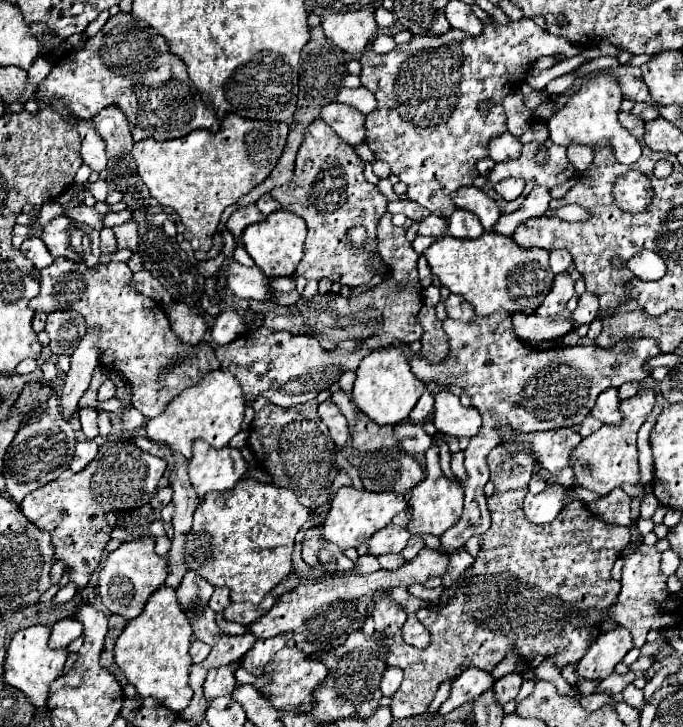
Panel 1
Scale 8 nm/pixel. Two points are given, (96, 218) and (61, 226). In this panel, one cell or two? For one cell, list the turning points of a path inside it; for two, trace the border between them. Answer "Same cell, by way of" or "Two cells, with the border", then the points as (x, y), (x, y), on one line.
Two cells, with the border (65, 214), (68, 217), (70, 217), (70, 219), (73, 219), (75, 222), (85, 223), (87, 226), (93, 227), (95, 230), (98, 230), (99, 232)

